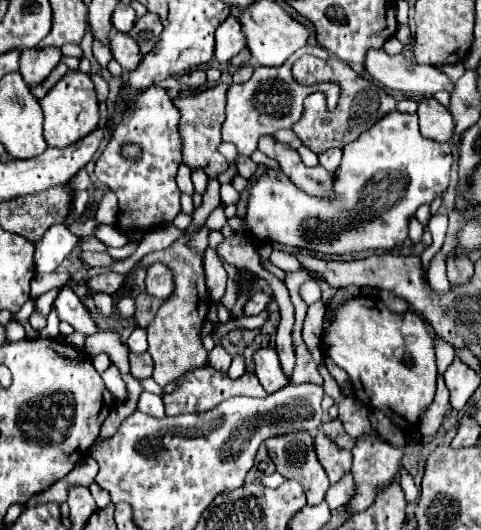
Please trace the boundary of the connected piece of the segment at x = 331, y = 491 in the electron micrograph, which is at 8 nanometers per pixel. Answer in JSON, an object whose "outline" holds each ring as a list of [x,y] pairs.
{"outline":[[[346,474],[340,482],[328,488],[324,500],[330,506],[330,510],[336,510],[348,502],[348,496],[352,496],[352,492],[354,492],[354,482],[352,482],[352,476]]]}

